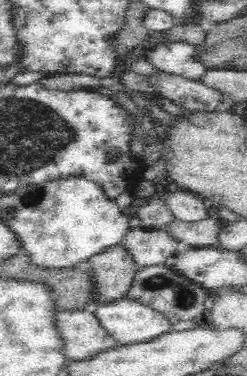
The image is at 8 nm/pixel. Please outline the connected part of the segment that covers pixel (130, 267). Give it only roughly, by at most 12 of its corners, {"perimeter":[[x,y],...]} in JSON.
{"perimeter":[[120,243],[89,258],[100,303],[124,299],[138,270]]}

